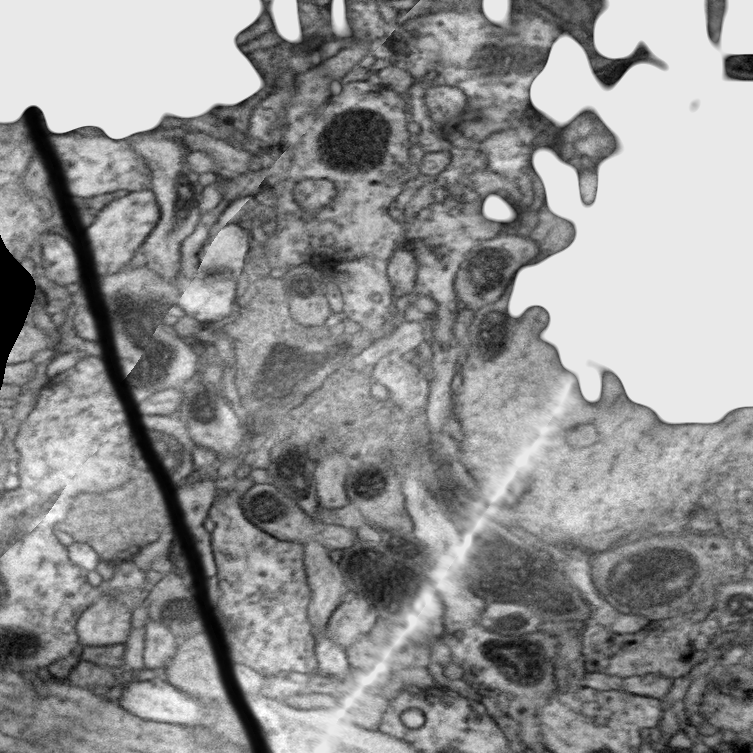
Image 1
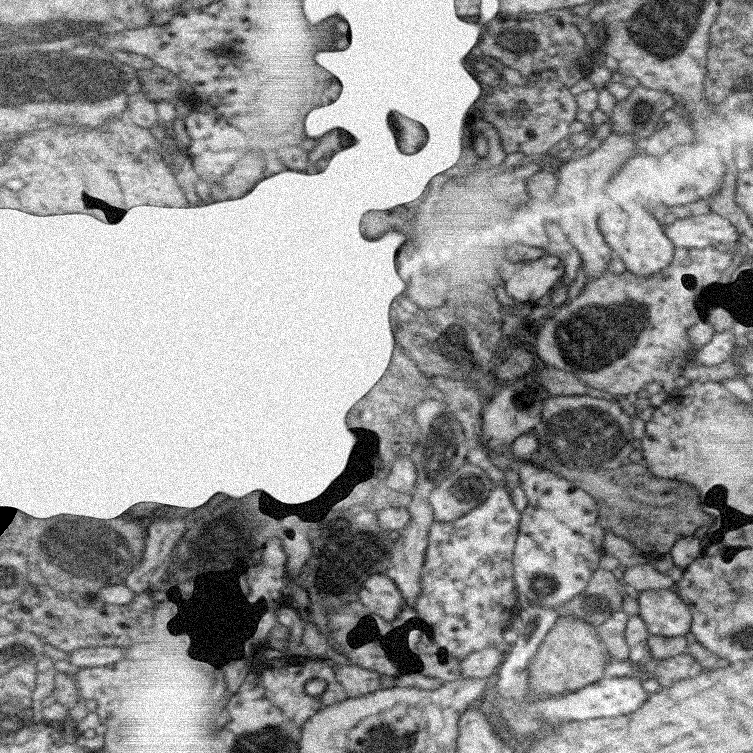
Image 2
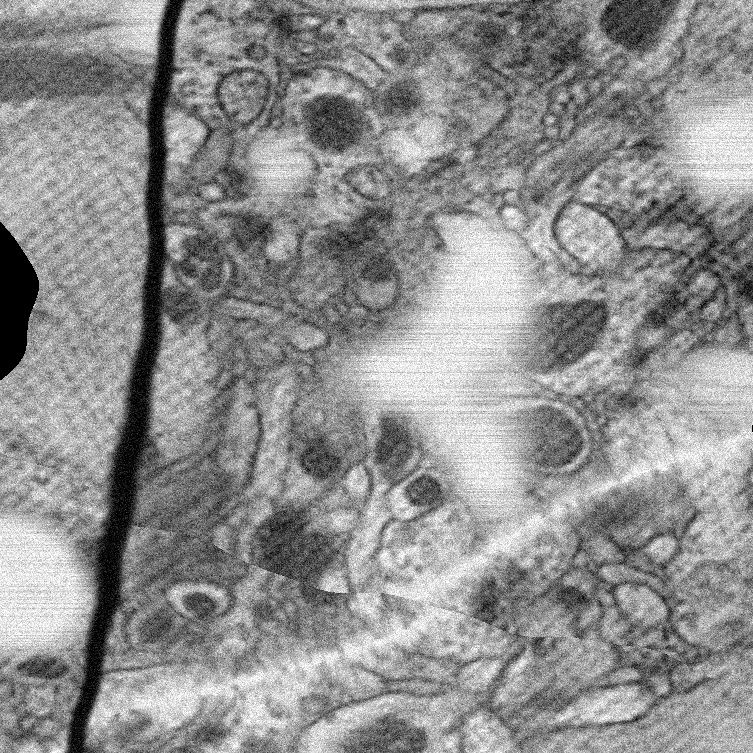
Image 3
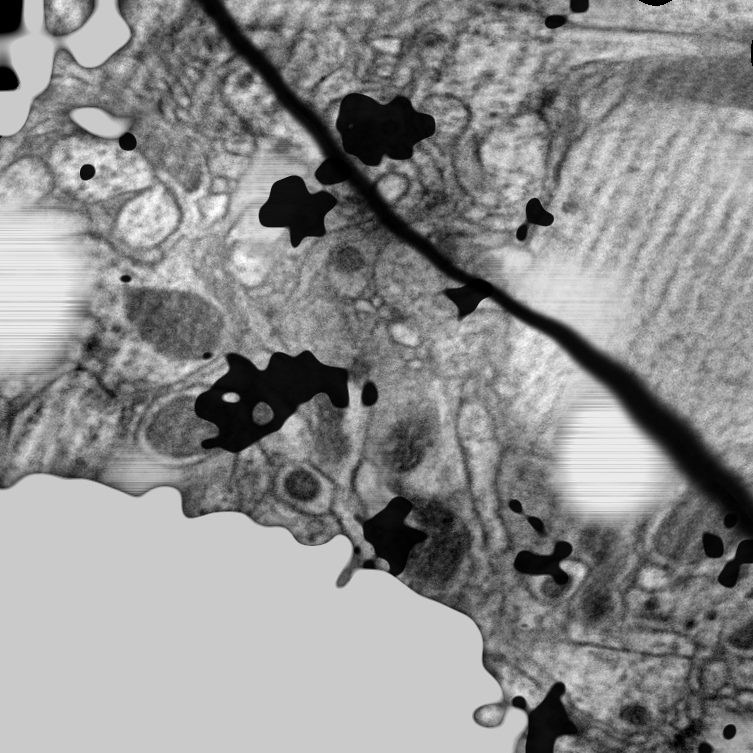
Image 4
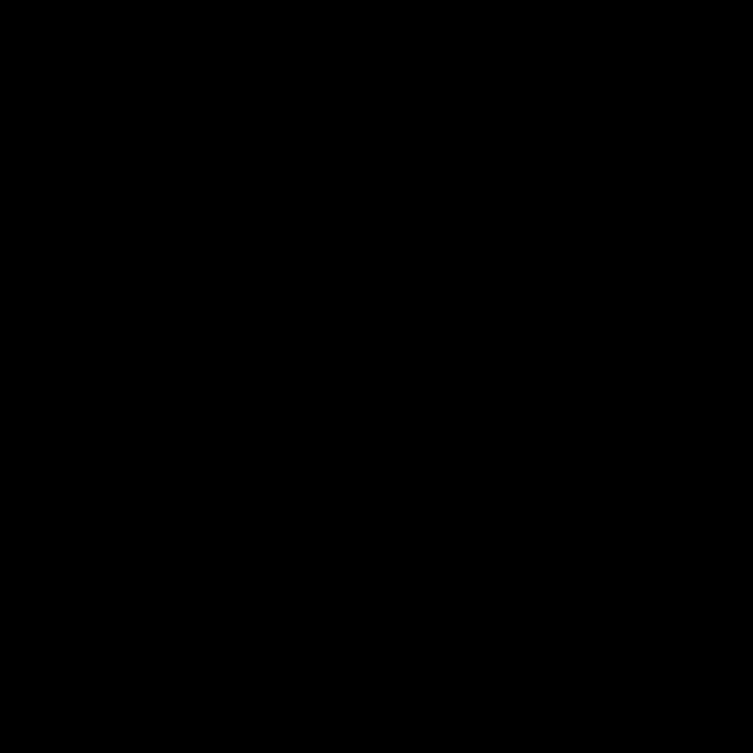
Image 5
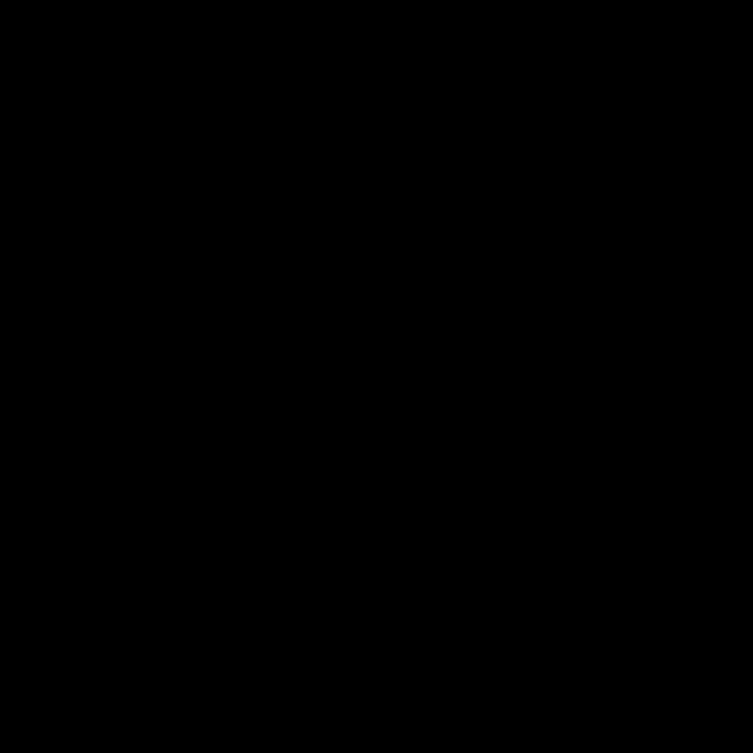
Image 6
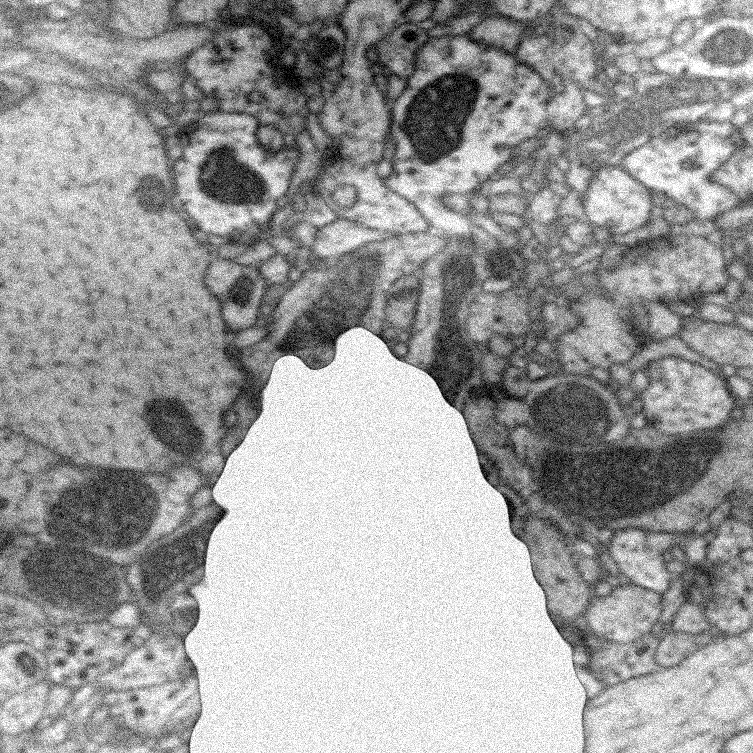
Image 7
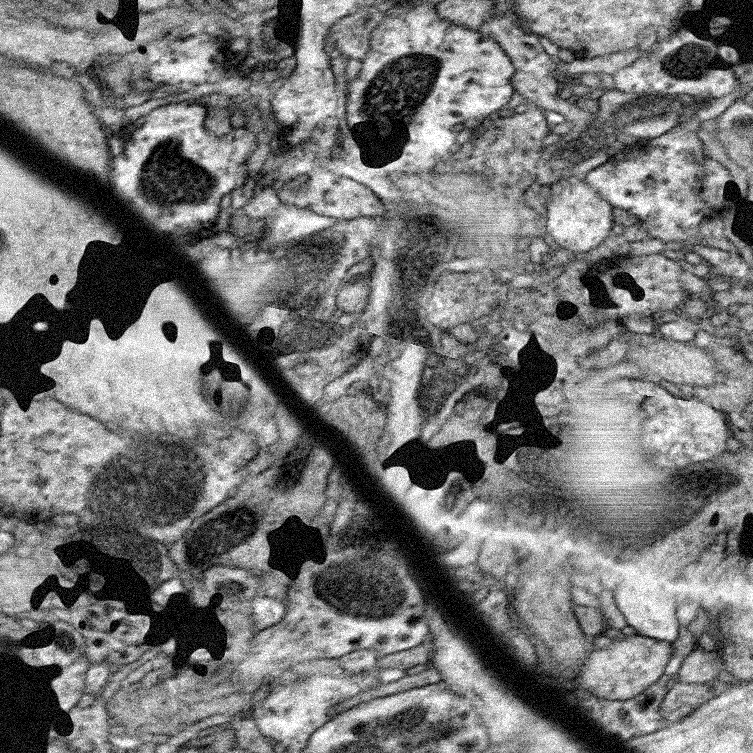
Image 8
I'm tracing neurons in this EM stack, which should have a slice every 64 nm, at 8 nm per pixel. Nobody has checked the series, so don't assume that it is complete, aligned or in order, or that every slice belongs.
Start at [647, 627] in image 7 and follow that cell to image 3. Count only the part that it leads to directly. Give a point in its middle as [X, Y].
[614, 629]

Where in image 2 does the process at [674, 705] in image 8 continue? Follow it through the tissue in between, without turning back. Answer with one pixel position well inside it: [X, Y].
[672, 671]

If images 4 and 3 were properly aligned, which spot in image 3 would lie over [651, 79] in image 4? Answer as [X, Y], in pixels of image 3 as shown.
[84, 73]

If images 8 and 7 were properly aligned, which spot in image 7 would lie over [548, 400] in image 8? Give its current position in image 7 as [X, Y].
[555, 360]

